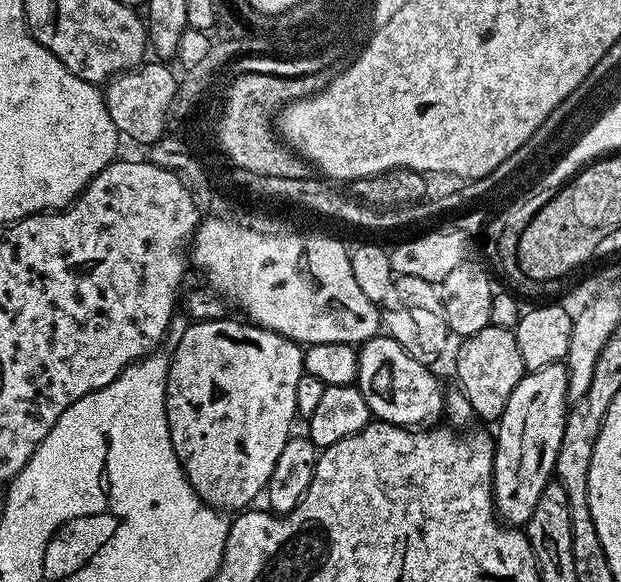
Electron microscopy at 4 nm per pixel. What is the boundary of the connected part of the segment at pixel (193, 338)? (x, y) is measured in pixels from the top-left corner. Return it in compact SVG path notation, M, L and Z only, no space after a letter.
M243 319L232 320L197 320L189 323L188 329L180 336L180 341L176 344L176 349L170 352L168 362L168 381L166 382L166 394L164 395L164 405L168 415L168 429L170 430L170 442L174 446L174 454L178 462L184 468L186 478L190 486L197 492L200 499L205 504L211 504L217 510L244 510L256 495L263 493L268 486L270 474L274 471L274 462L278 462L278 454L282 454L282 446L293 435L292 423L298 420L296 414L296 403L294 397L298 391L298 378L306 375L304 371L304 348L294 343L290 338L282 334L274 334L265 328L257 328L255 324L245 322Z

